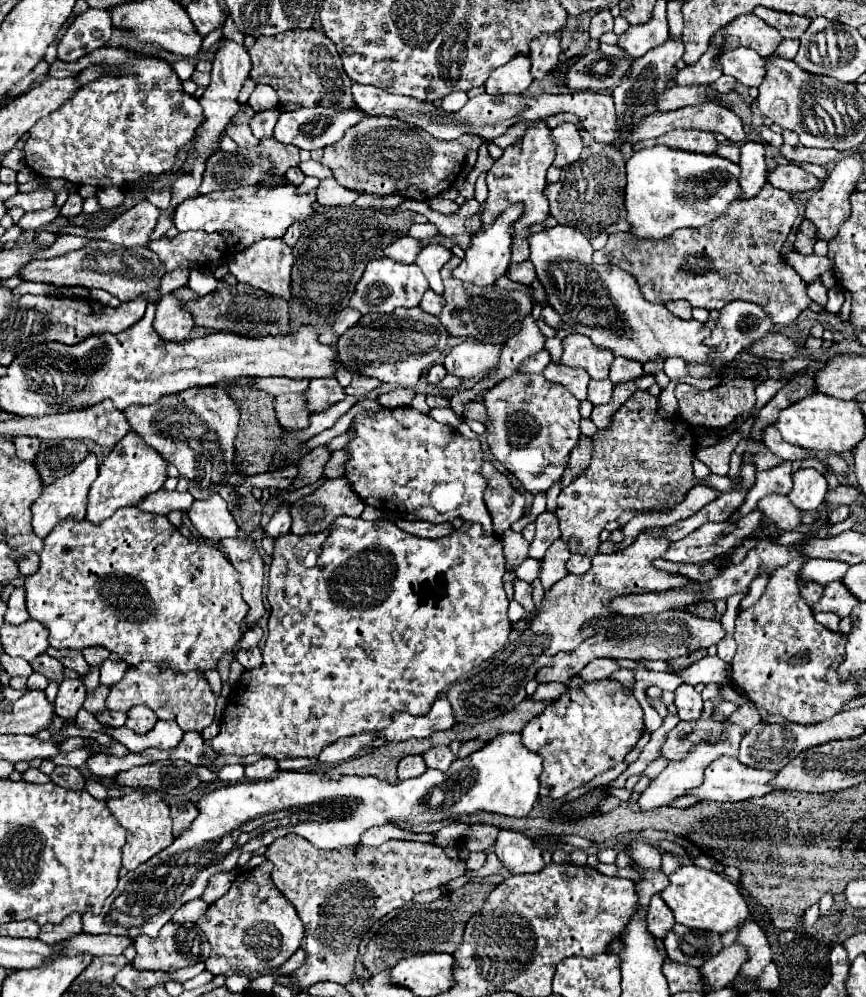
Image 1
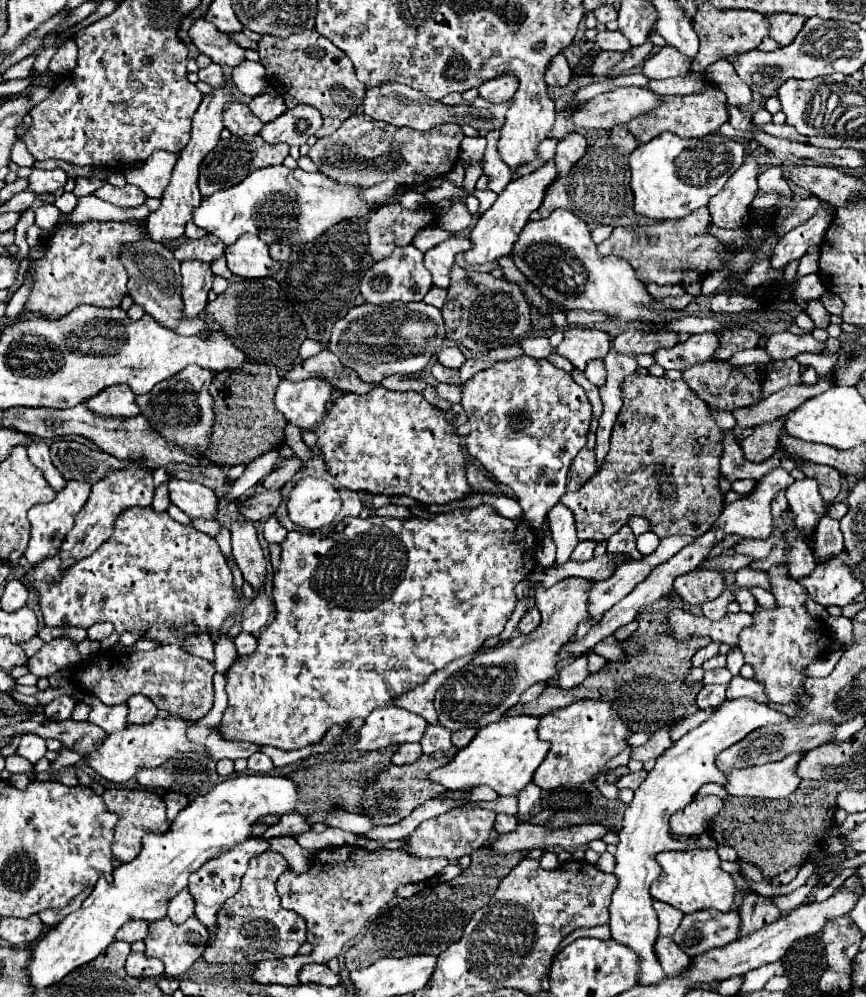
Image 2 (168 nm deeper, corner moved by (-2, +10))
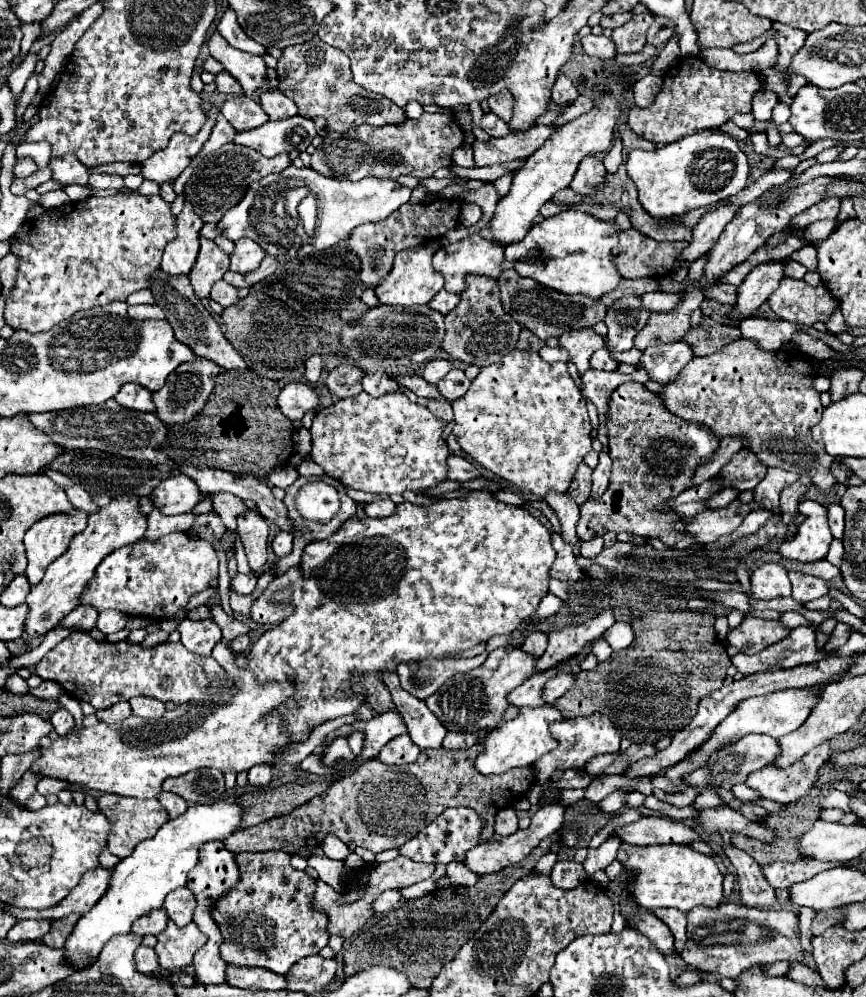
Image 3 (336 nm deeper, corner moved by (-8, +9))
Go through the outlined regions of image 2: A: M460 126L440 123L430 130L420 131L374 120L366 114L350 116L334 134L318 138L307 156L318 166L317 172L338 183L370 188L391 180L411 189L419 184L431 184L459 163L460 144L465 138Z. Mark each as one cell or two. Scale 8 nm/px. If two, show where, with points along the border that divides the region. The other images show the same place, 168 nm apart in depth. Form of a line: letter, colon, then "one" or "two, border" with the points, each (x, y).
A: one

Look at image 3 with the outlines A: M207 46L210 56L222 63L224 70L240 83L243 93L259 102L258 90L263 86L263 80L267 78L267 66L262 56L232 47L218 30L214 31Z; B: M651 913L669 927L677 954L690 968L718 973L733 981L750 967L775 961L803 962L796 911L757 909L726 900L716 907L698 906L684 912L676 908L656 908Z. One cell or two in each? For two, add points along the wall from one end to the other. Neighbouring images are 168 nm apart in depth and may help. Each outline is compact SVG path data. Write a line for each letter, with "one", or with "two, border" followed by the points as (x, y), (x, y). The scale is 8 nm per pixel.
A: one
B: two, border (687, 912), (686, 940), (680, 953)

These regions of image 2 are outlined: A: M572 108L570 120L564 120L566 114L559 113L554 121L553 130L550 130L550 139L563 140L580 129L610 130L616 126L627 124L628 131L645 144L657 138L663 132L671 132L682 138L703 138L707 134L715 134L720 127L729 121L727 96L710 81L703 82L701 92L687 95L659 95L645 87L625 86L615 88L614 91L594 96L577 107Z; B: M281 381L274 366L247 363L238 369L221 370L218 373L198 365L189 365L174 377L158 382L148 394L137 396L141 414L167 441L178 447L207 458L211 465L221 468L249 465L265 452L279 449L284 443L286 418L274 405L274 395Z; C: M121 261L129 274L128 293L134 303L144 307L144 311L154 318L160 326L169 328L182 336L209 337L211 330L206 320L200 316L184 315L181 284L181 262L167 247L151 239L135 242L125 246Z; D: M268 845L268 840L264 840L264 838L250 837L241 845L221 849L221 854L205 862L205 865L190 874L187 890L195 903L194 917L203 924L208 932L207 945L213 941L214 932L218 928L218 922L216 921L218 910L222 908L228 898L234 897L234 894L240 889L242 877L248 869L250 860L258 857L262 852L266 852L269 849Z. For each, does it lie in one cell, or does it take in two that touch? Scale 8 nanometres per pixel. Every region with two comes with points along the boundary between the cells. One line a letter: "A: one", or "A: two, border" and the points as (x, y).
A: two, border (661, 95), (660, 103), (654, 109), (632, 117), (626, 123)
B: two, border (214, 372), (208, 389), (213, 400), (214, 421), (210, 430), (209, 443), (201, 454)
C: one
D: one

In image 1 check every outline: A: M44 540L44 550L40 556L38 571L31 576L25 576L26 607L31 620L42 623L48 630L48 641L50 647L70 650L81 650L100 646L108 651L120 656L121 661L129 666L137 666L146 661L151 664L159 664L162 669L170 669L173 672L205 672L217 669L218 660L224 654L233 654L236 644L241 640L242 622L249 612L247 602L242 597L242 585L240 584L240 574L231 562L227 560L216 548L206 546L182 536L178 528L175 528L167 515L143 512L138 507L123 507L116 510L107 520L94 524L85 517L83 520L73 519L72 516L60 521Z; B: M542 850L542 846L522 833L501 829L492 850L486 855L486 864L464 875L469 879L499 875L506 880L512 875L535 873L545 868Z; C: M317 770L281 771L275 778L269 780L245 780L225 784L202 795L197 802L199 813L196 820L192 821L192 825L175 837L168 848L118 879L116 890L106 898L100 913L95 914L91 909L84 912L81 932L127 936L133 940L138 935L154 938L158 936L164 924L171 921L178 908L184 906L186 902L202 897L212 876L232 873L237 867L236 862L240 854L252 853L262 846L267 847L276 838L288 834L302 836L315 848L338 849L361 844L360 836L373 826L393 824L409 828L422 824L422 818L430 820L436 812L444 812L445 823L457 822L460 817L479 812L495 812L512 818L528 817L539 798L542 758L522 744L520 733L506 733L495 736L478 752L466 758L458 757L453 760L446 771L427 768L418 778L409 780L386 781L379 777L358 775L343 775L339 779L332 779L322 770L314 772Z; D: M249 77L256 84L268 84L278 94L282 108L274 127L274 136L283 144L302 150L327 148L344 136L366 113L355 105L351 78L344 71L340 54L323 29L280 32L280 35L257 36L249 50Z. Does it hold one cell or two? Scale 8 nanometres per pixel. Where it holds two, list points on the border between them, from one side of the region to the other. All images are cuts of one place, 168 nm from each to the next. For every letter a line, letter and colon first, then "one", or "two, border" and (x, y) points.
A: one
B: two, border (491, 850), (500, 862), (512, 874)
C: one
D: two, border (354, 105), (341, 108), (319, 105), (282, 108)

